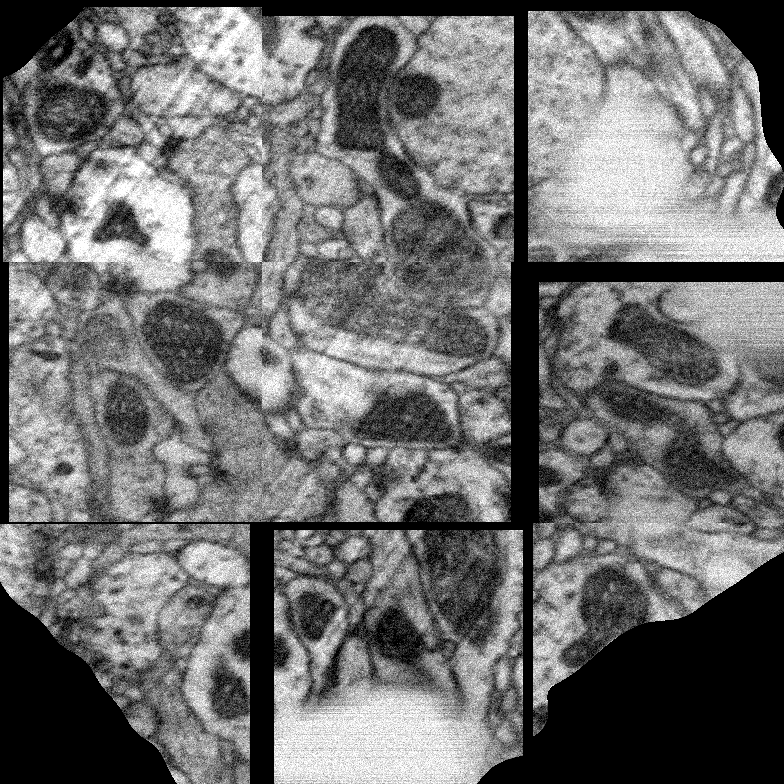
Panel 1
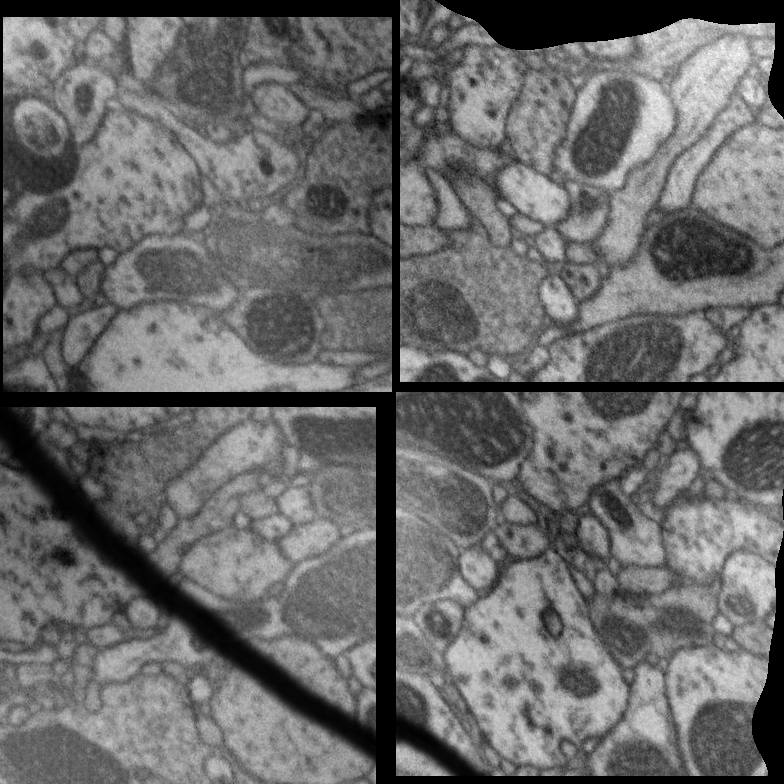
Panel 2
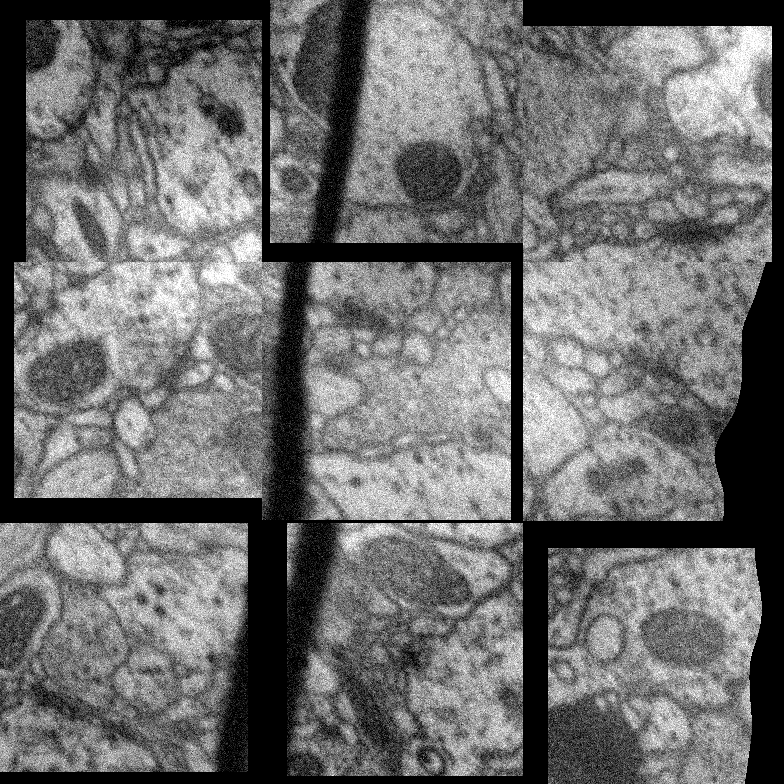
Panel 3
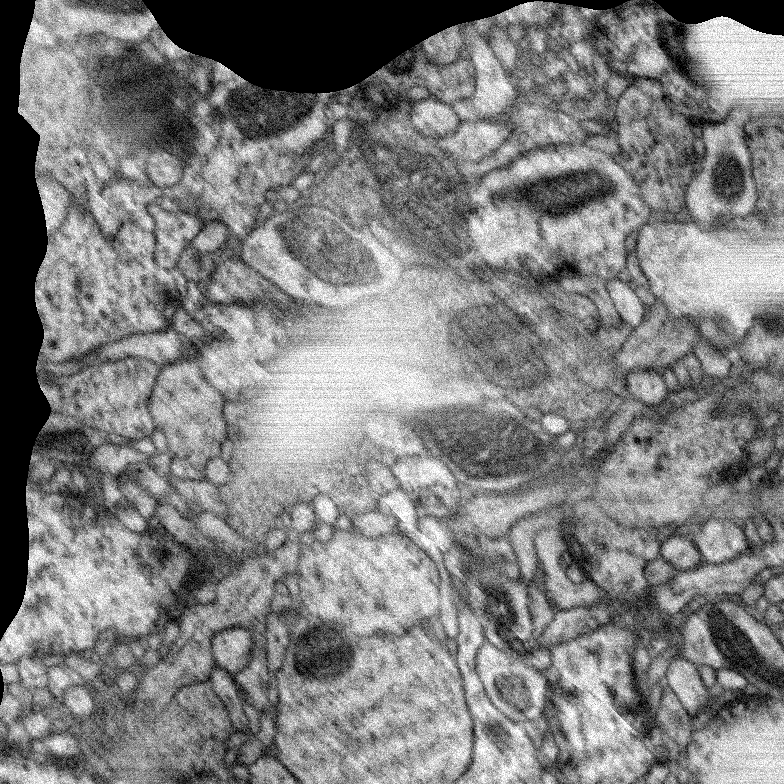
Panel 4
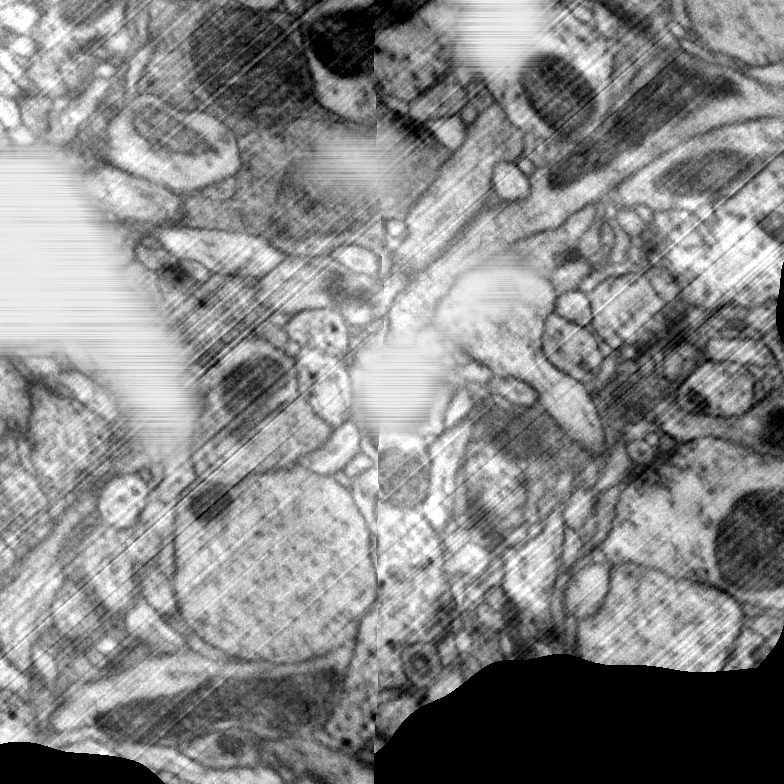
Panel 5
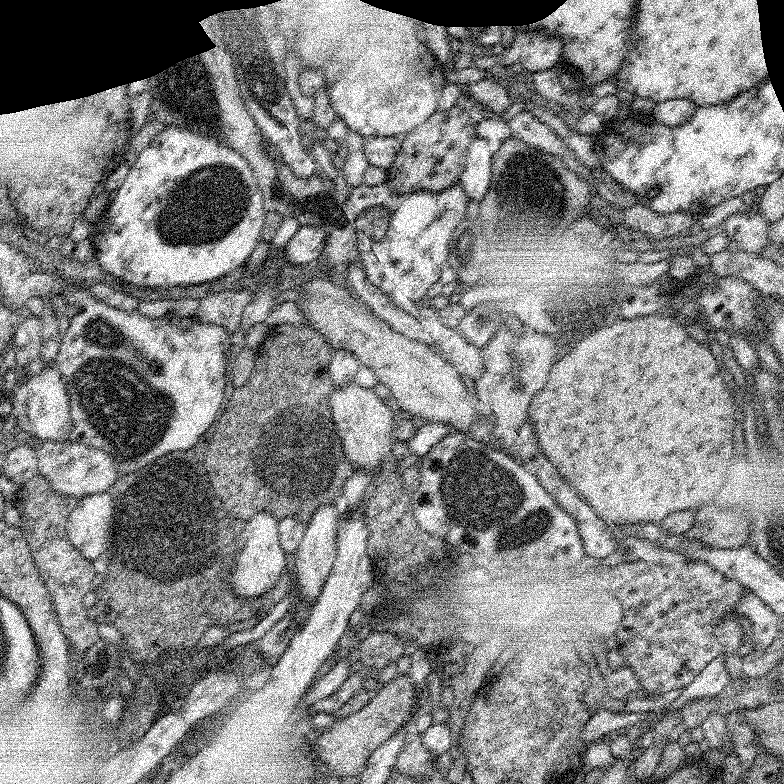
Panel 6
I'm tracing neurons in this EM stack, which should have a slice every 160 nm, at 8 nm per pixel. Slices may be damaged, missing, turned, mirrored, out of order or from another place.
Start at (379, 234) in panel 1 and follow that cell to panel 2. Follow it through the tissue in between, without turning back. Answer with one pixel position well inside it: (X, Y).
(316, 538)

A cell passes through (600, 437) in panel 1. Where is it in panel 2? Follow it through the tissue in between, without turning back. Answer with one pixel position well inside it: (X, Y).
(592, 535)

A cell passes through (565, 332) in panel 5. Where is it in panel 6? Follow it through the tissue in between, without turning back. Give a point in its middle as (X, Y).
(433, 155)

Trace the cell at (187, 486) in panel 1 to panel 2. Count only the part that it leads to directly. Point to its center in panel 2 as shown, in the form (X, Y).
(453, 217)

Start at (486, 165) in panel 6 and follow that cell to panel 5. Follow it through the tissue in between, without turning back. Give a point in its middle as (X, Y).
(517, 393)

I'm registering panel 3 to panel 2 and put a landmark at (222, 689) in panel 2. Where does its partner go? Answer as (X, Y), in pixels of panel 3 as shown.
(474, 103)

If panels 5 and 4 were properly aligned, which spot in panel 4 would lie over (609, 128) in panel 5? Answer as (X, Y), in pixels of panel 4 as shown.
(758, 369)

